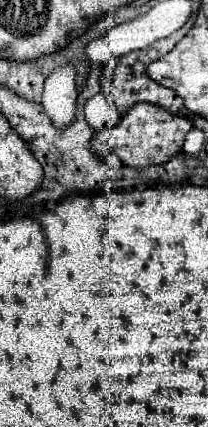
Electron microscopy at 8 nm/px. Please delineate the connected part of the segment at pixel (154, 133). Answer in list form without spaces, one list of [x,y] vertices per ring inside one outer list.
[[[136,105],[124,115],[114,129],[108,131],[106,139],[106,149],[114,151],[116,157],[126,165],[126,167],[150,167],[150,165],[164,165],[168,163],[174,155],[182,153],[182,145],[186,141],[186,133],[192,129],[192,121],[184,117],[176,117],[162,107],[152,107],[152,105]]]

